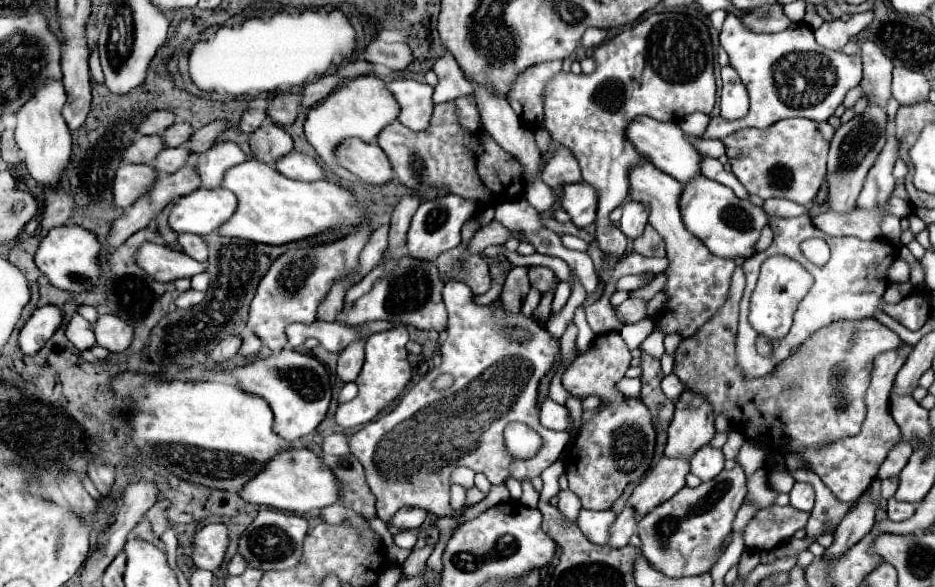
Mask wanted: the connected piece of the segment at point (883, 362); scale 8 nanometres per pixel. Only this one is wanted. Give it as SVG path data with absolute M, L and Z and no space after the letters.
M897 349L897 351L881 353L875 359L875 367L871 373L871 385L865 395L867 417L865 417L865 423L863 423L859 435L831 443L825 449L807 449L805 453L801 453L801 457L811 465L811 469L821 477L821 481L833 491L833 495L839 501L857 501L857 497L877 477L877 469L885 461L887 453L901 439L897 423L889 415L889 391L893 387L893 379L897 375L897 371L903 367L903 361L907 357L909 357L909 349Z

